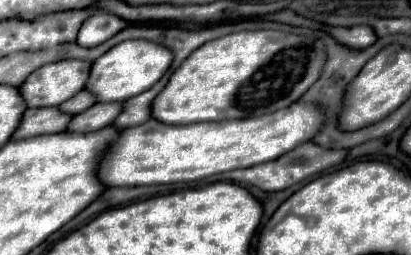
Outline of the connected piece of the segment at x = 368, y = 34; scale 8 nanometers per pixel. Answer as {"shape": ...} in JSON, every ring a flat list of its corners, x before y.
{"shape":[[354,25,354,27,334,27,332,37,338,39,340,43,346,43,348,47,368,47,374,43,376,31,368,25]]}

